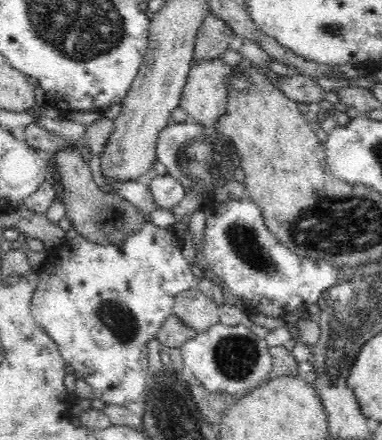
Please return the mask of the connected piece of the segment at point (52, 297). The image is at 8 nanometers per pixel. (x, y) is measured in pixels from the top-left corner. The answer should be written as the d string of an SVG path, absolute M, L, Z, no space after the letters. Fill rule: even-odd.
M147 220L145 225L135 234L130 235L125 243L121 244L99 244L89 241L83 236L78 235L69 241L51 251L48 251L48 257L41 267L34 273L39 275L39 285L33 294L31 303L31 316L36 324L45 330L45 333L58 345L60 354L63 359L70 363L74 369L74 375L81 380L85 380L93 392L94 398L103 401L105 404L113 404L116 406L127 406L133 401L143 399L146 391L146 383L149 380L149 358L147 357L147 345L156 337L163 323L173 314L174 301L176 296L183 291L197 288L195 275L191 272L191 264L182 255L183 241L178 239L173 228L161 228L155 226L153 222Z

